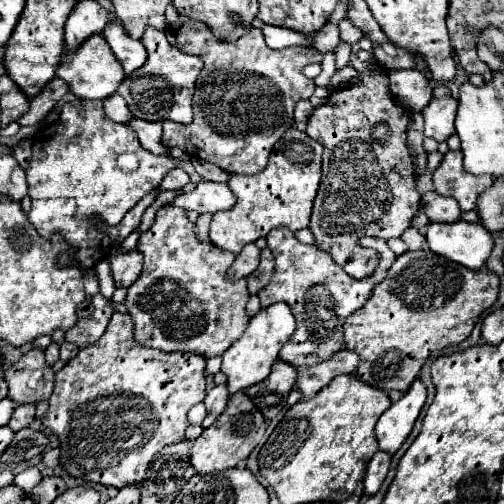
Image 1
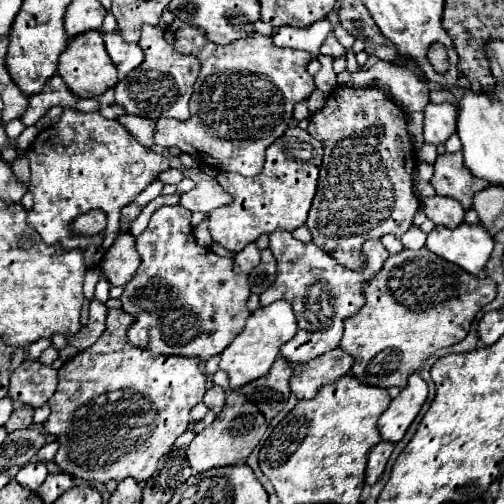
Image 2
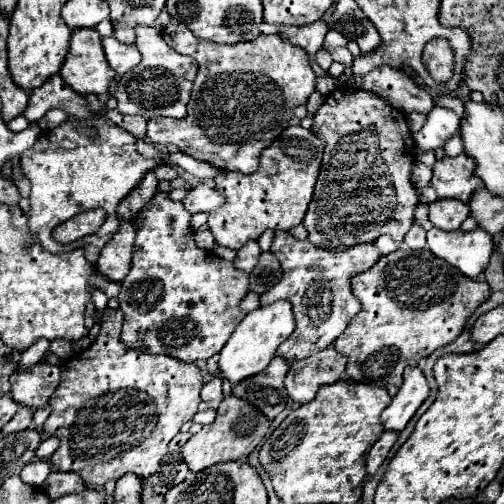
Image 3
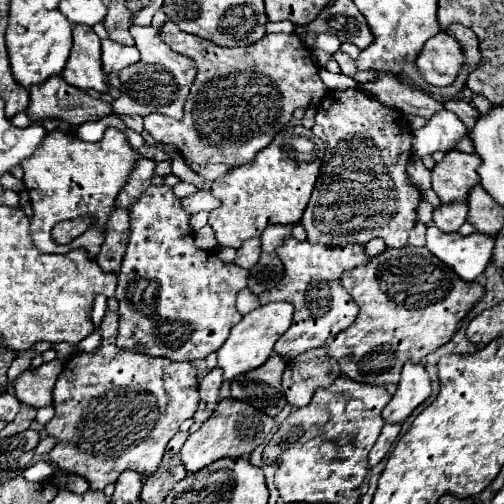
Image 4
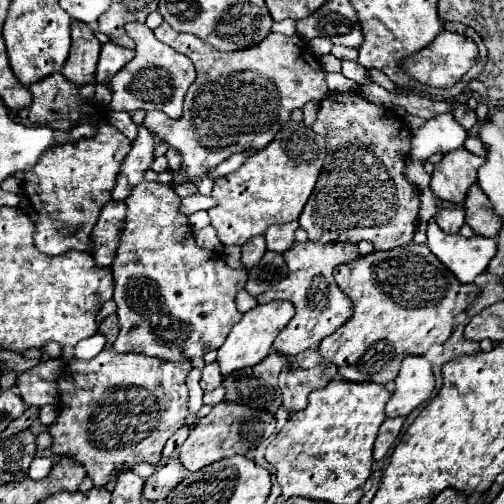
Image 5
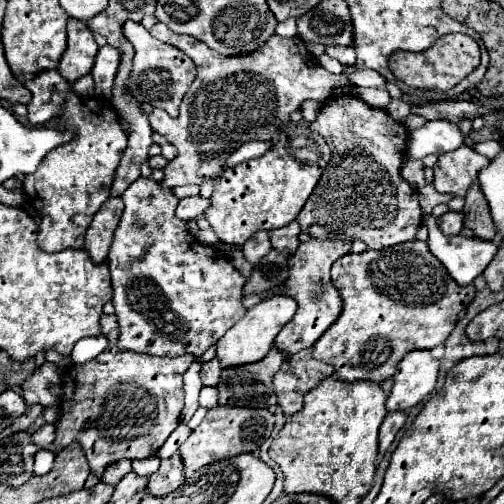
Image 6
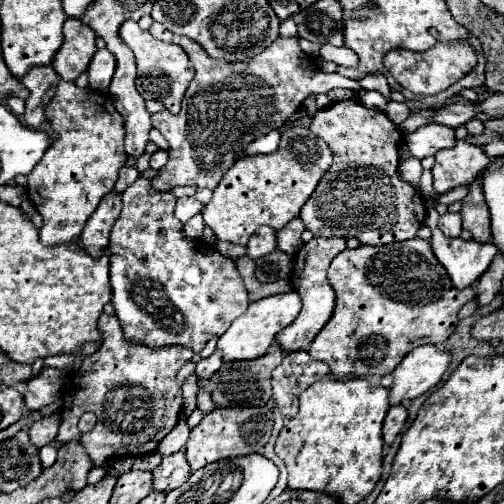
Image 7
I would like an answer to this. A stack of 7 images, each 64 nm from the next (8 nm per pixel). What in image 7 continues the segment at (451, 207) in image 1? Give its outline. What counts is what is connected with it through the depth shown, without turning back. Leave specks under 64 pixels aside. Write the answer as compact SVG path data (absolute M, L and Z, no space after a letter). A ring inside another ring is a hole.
M446 212L444 216L440 216L438 228L440 228L448 238L456 238L456 236L460 236L460 232L462 232L462 216L460 216L460 214Z

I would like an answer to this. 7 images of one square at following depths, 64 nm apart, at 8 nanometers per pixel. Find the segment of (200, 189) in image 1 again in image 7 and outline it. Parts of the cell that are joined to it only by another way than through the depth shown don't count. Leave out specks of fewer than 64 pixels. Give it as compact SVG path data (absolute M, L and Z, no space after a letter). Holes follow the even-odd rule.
M178 198L178 202L176 202L176 212L174 212L174 214L176 214L176 218L178 218L182 224L186 224L192 216L200 214L202 208L204 208L204 204L198 202L196 198Z

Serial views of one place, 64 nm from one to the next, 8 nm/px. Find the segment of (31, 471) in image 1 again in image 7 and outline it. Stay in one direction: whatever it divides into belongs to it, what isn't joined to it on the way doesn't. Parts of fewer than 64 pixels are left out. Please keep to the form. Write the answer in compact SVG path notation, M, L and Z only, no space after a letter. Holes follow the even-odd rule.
M44 446L40 448L40 462L42 462L42 468L50 468L54 462L56 462L56 448L54 446Z

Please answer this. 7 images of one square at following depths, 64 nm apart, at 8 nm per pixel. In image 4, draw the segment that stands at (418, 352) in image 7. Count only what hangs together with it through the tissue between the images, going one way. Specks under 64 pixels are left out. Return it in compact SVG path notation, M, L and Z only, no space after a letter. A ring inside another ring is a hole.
M404 364L402 378L398 384L396 394L388 402L388 406L382 410L382 418L390 424L402 424L416 406L420 406L430 396L430 378L422 364Z

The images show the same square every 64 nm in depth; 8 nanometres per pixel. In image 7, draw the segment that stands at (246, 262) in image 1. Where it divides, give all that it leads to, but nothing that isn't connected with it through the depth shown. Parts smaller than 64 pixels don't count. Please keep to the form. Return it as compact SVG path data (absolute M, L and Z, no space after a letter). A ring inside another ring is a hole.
M258 228L246 244L246 256L252 260L276 250L276 232L272 228Z

